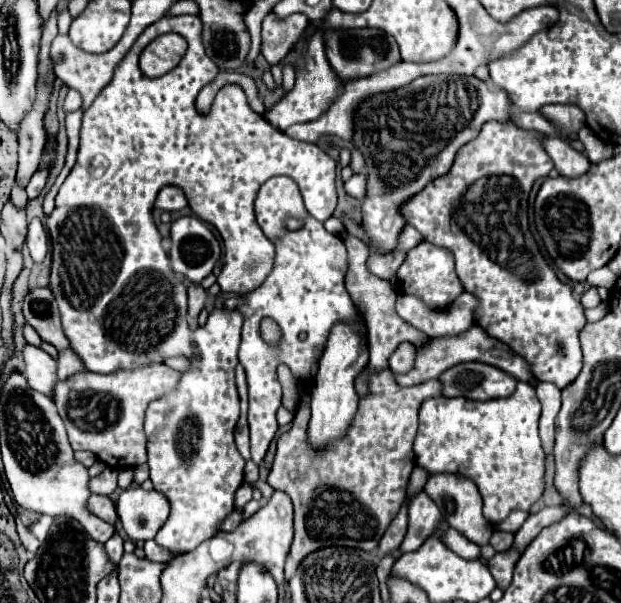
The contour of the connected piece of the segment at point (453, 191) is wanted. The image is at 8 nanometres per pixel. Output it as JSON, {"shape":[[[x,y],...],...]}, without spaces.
{"shape":[[[489,121],[483,125],[481,133],[477,139],[473,139],[471,143],[467,143],[465,147],[461,147],[461,151],[457,153],[457,159],[455,159],[455,165],[453,169],[449,171],[449,175],[443,175],[443,177],[437,177],[435,181],[431,181],[425,191],[421,191],[421,195],[417,193],[415,197],[411,197],[405,205],[403,205],[403,215],[407,219],[409,225],[413,225],[425,241],[437,245],[437,247],[443,247],[443,249],[449,249],[453,253],[453,259],[455,259],[455,271],[457,271],[457,277],[463,285],[463,289],[471,295],[477,297],[479,305],[475,309],[475,323],[479,327],[483,327],[487,331],[487,335],[491,335],[493,339],[509,345],[509,349],[513,353],[517,353],[519,357],[523,357],[531,369],[531,373],[539,379],[539,381],[549,381],[553,385],[557,385],[559,389],[565,389],[579,373],[581,373],[581,367],[583,367],[583,355],[581,355],[581,347],[579,347],[579,331],[583,329],[583,325],[587,323],[585,321],[585,313],[583,313],[583,305],[573,297],[571,293],[571,287],[569,285],[563,285],[557,277],[557,273],[553,271],[553,267],[545,261],[545,257],[541,255],[541,249],[535,241],[535,237],[531,237],[529,233],[529,215],[527,215],[527,207],[529,207],[529,193],[533,189],[533,183],[541,177],[547,177],[549,171],[553,169],[553,163],[549,159],[549,155],[545,153],[543,149],[543,137],[541,133],[537,131],[525,131],[525,129],[519,129],[511,123],[497,123],[497,121]]]}

